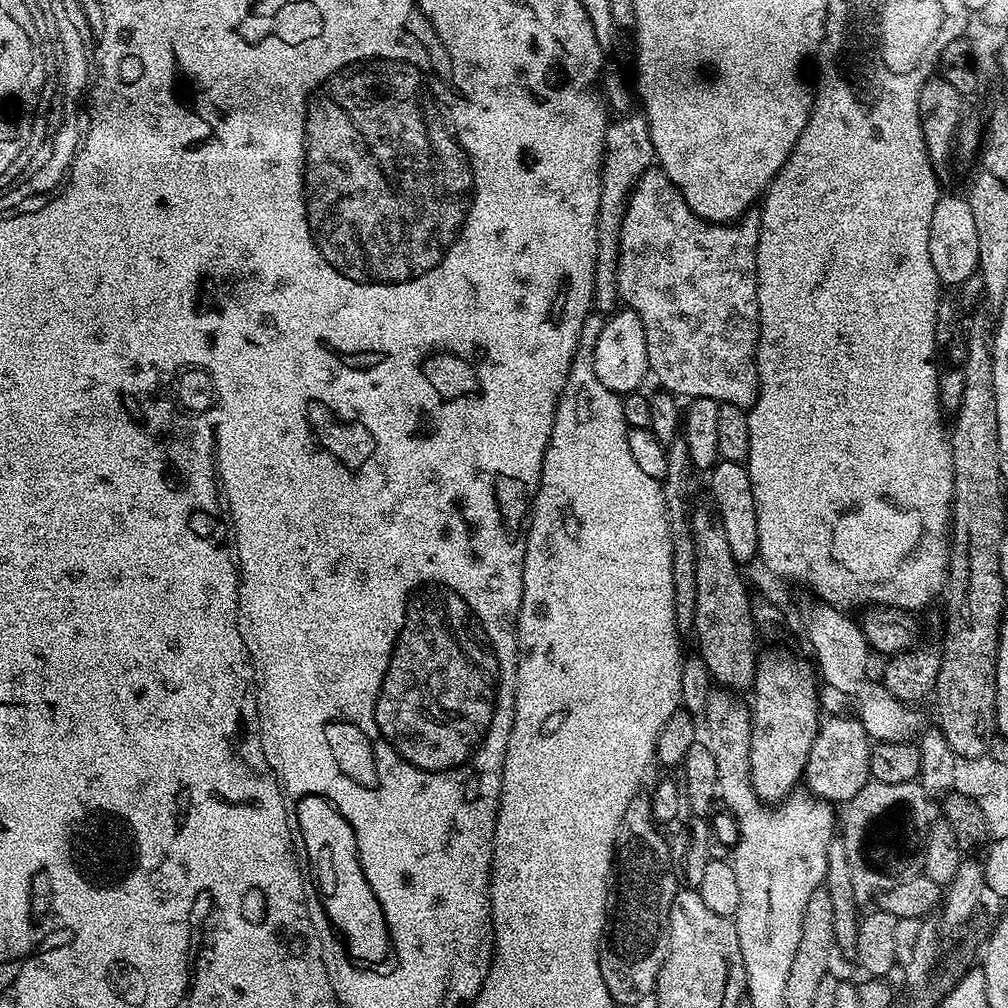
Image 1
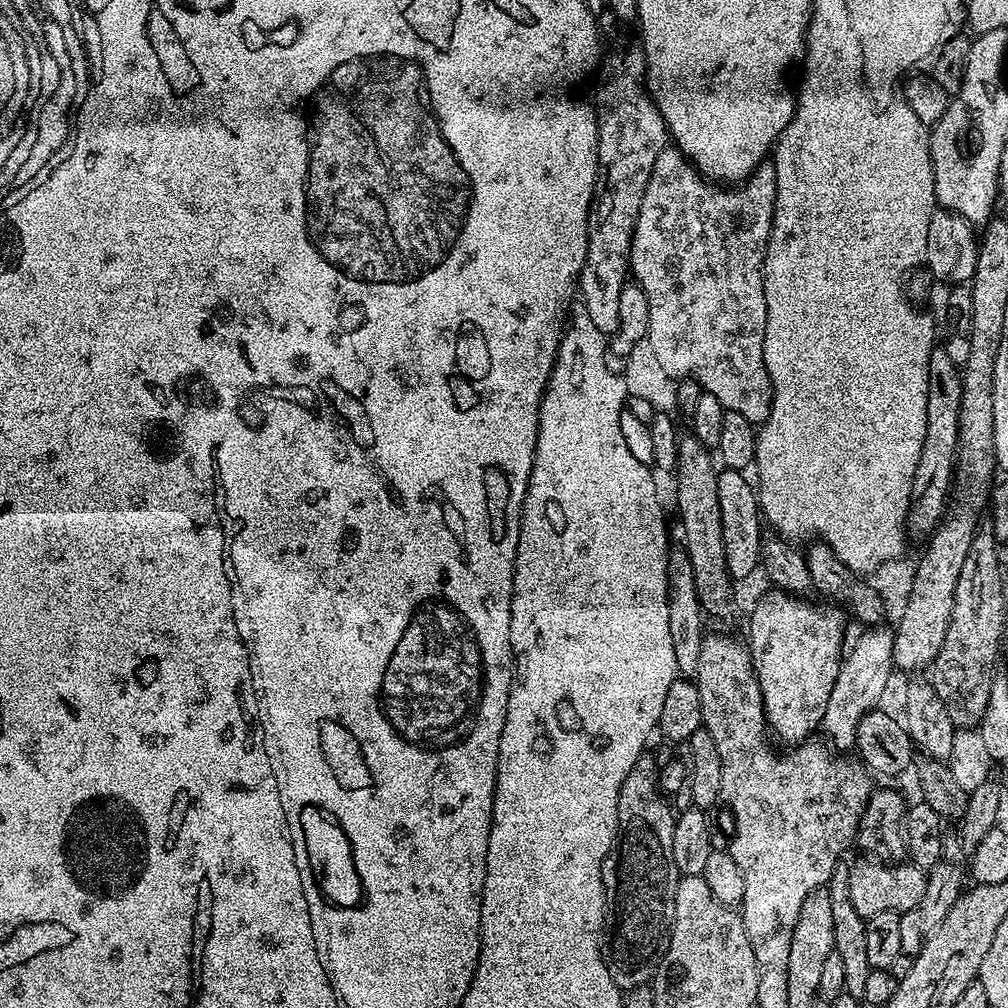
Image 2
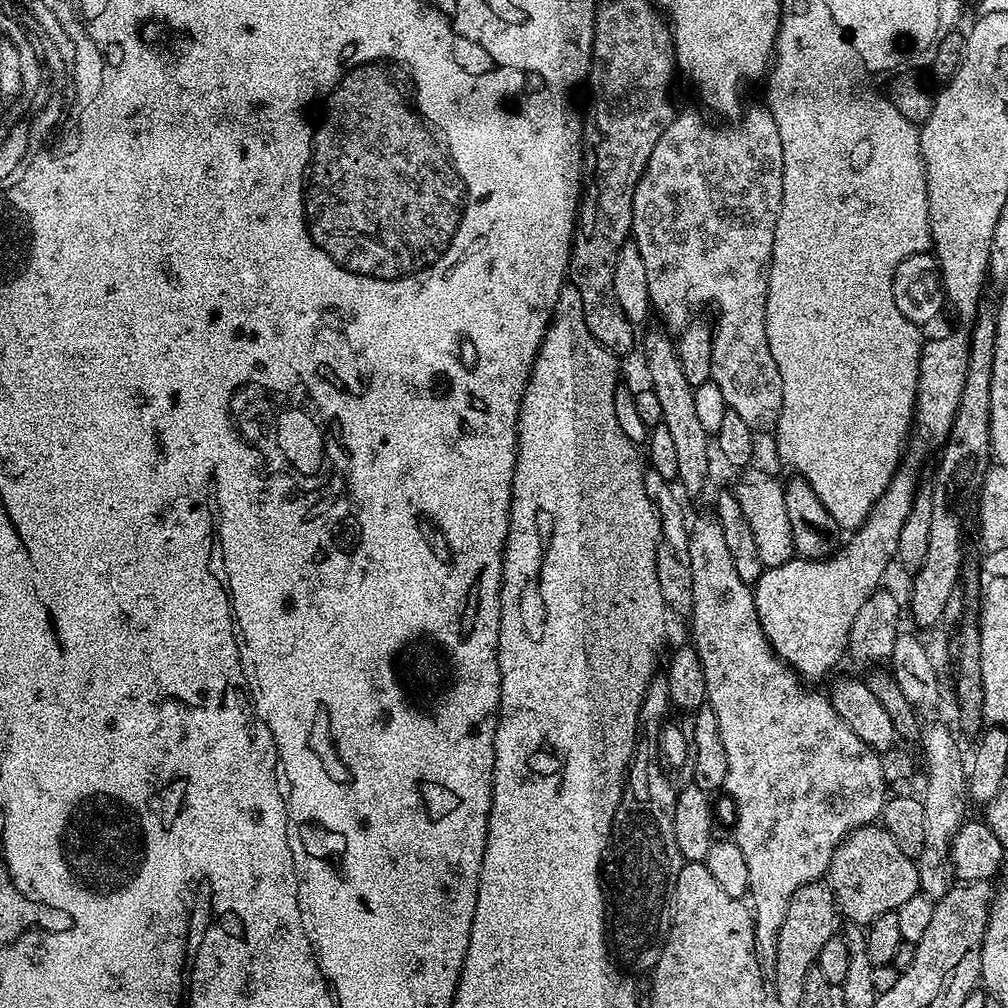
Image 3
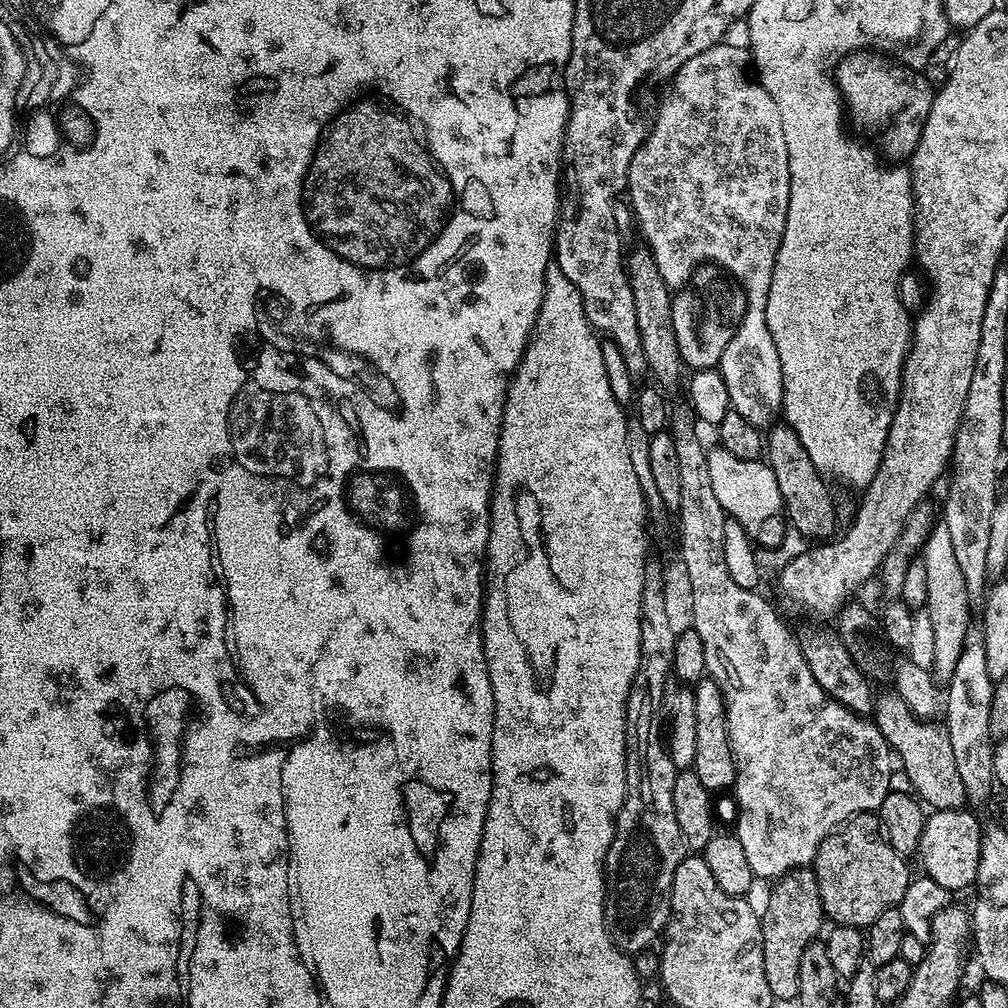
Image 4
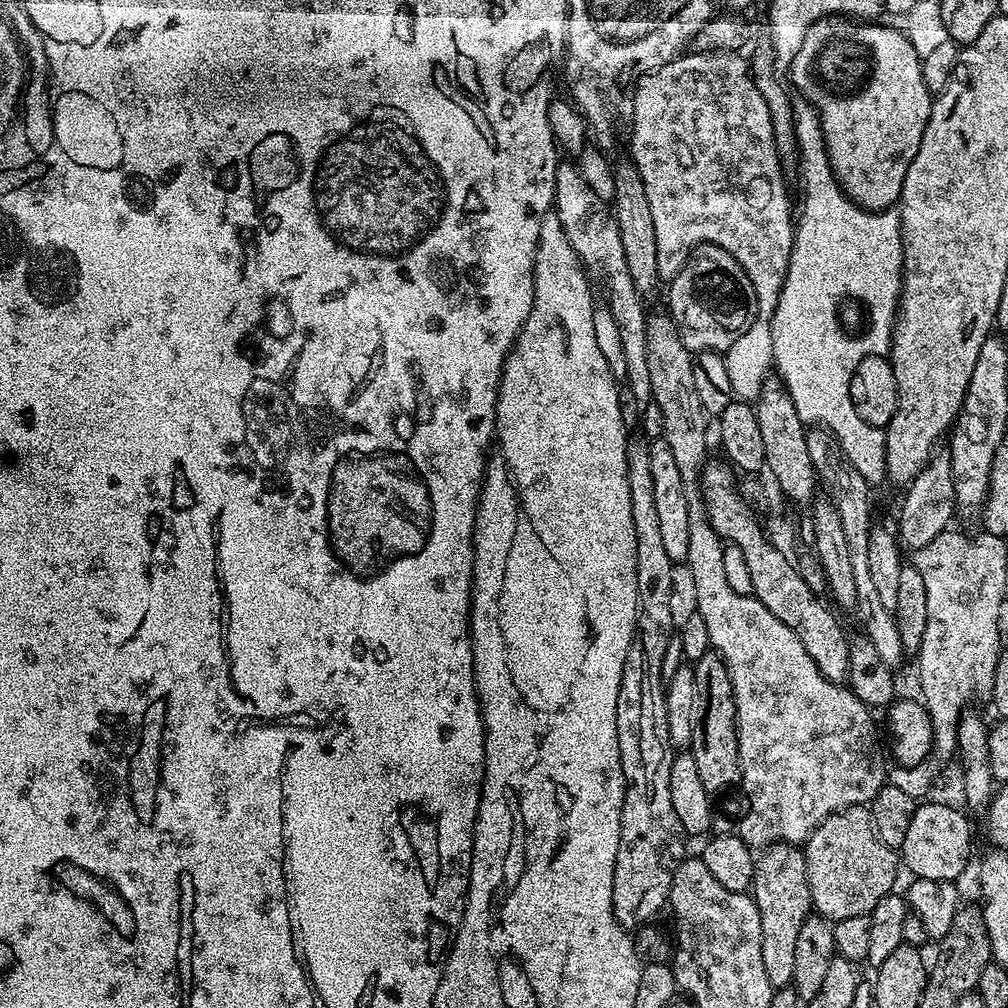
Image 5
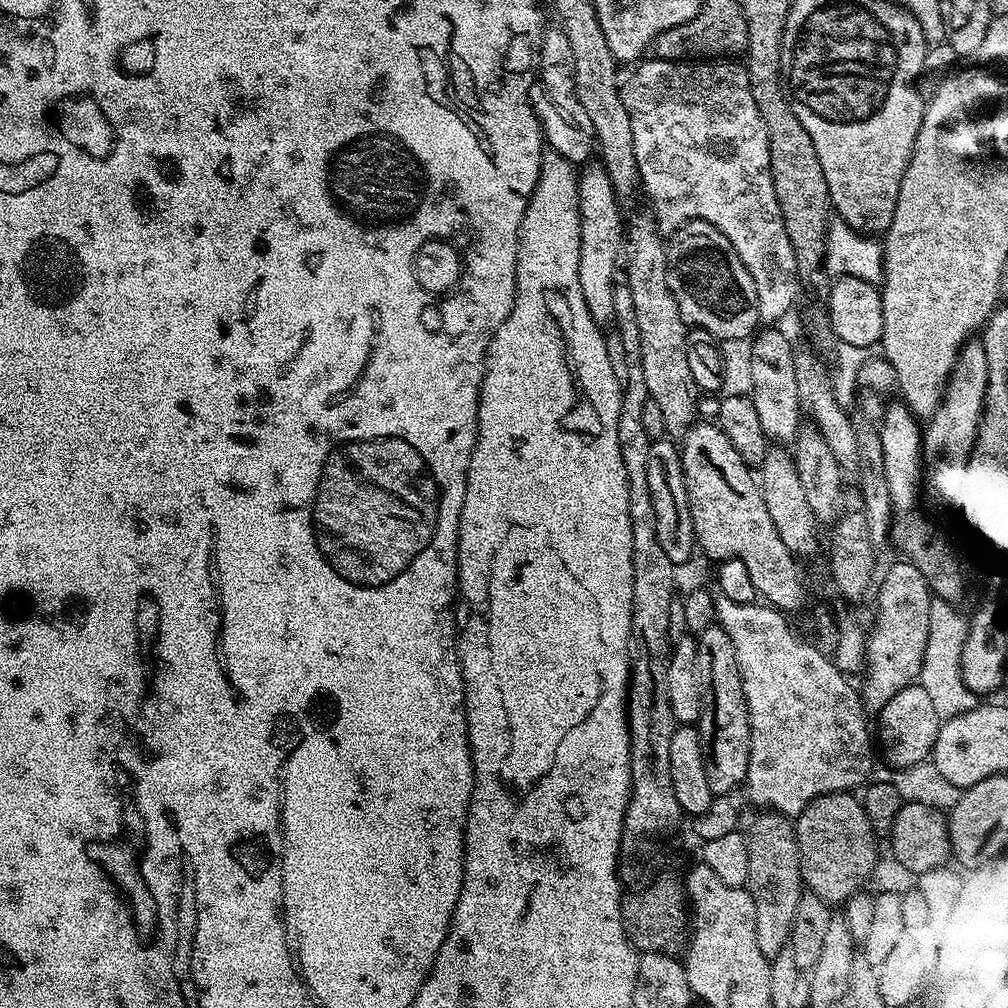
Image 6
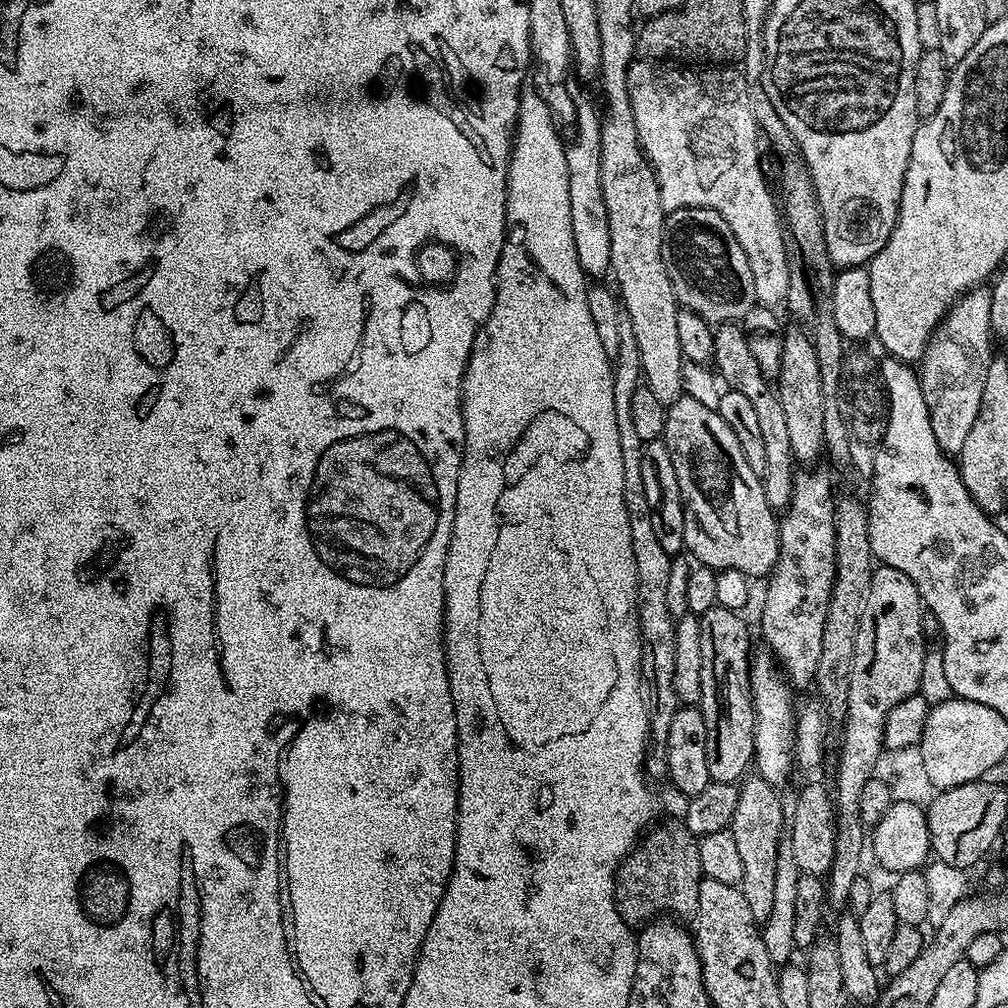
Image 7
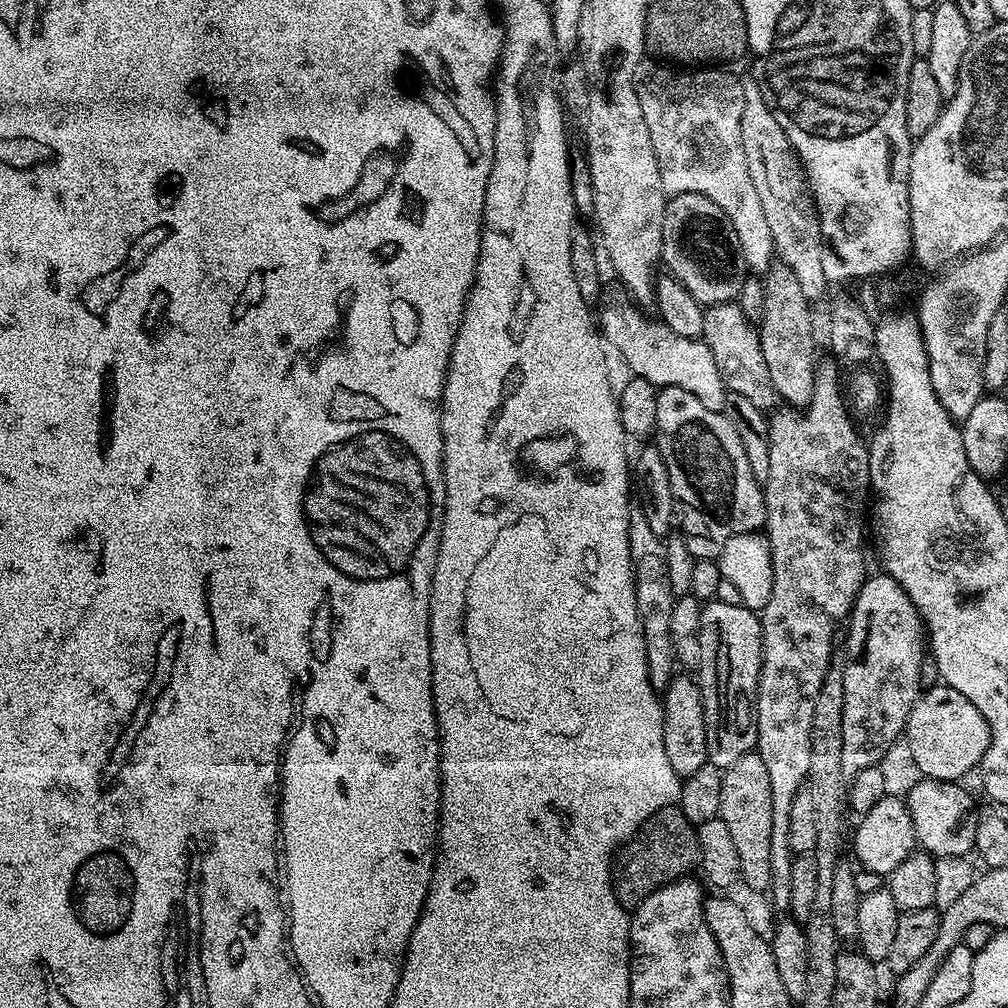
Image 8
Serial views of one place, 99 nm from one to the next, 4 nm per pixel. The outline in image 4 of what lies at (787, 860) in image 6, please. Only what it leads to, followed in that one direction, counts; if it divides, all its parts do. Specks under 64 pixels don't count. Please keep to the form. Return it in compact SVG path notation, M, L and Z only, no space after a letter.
M811 867L797 868L781 876L771 885L768 905L762 908L762 966L766 970L766 986L770 986L773 1000L795 1001L798 992L798 966L806 948L821 935L820 927L826 924L822 898L818 894L818 878Z

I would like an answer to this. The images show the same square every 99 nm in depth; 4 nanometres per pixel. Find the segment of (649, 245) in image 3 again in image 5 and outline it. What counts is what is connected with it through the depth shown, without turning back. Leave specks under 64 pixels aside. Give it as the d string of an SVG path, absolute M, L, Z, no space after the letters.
M693 51L692 56L688 55L681 54L676 60L671 60L666 66L651 72L636 83L630 96L630 112L632 108L632 153L630 153L630 159L636 165L638 174L642 178L642 186L646 186L646 199L650 202L650 211L654 217L654 238L658 238L658 270L661 281L673 280L683 270L693 249L702 244L716 244L722 250L728 251L741 264L742 270L749 275L750 282L754 286L754 293L757 295L756 319L746 332L723 353L723 357L726 362L726 374L730 374L733 397L745 402L755 402L760 399L760 392L764 389L764 384L774 372L772 319L778 306L778 298L782 294L786 270L790 266L794 235L794 204L792 208L791 202L788 201L788 188L784 185L785 165L781 161L780 152L774 142L774 126L770 122L770 109L766 106L766 98L762 98L762 94L758 94L758 86L754 86L749 61L745 57L743 60L743 55L734 52Z

